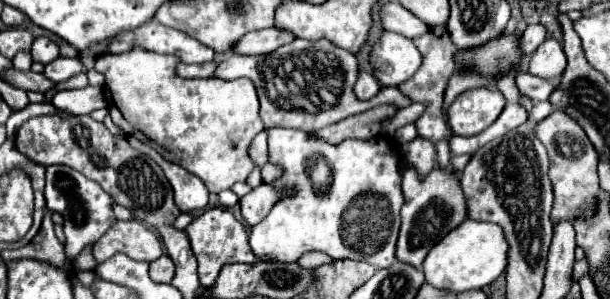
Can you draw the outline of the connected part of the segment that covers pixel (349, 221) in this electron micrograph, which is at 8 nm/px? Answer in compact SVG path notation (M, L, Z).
M266 129L268 133L268 161L282 169L282 177L272 183L276 191L290 191L272 211L252 229L250 247L256 257L268 257L274 263L296 262L306 249L318 249L332 259L354 259L366 261L376 269L386 269L394 263L396 239L400 229L400 207L404 203L402 195L402 175L398 171L400 157L394 153L392 139L374 137L368 141L346 139L342 145L328 145L320 139L308 137L308 133L298 129Z

